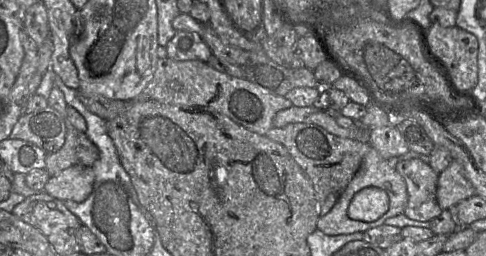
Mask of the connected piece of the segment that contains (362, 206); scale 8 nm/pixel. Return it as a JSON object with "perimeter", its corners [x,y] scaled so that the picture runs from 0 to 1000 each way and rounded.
{"perimeter":[[[753,730],[726,766],[714,836],[722,859],[761,871],[786,848],[798,816],[796,754],[780,734]]]}

